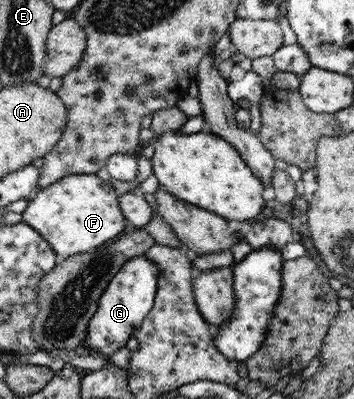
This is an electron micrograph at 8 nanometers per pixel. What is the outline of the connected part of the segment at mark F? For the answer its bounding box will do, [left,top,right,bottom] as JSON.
[22,174,124,263]

